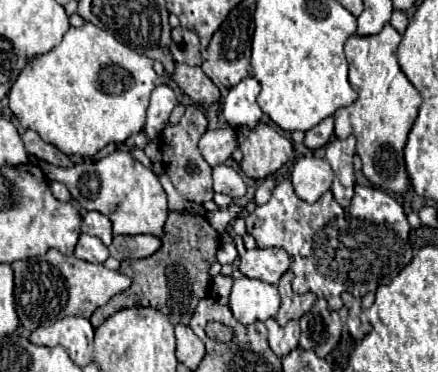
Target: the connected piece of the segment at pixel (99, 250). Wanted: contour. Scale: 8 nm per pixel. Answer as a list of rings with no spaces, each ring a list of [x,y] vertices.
[[[82,233],[80,239],[78,239],[74,255],[78,259],[84,259],[84,261],[90,261],[90,263],[104,263],[108,259],[108,249],[104,247],[104,243],[98,237]]]

